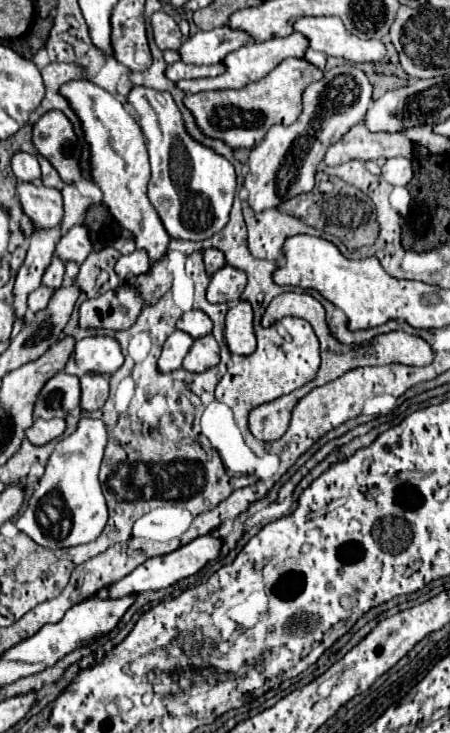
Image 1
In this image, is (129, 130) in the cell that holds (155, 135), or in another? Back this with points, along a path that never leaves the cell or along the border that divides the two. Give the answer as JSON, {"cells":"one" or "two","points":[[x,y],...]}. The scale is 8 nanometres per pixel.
{"cells":"two","points":[[126,104],[137,119],[138,125],[142,128],[142,133],[145,137],[151,167],[148,195],[159,215]]}

